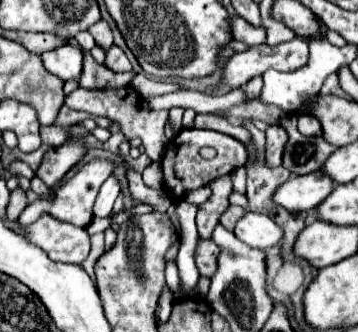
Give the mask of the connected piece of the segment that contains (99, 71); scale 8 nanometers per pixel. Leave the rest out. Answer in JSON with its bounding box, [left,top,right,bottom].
[80,53,134,89]

